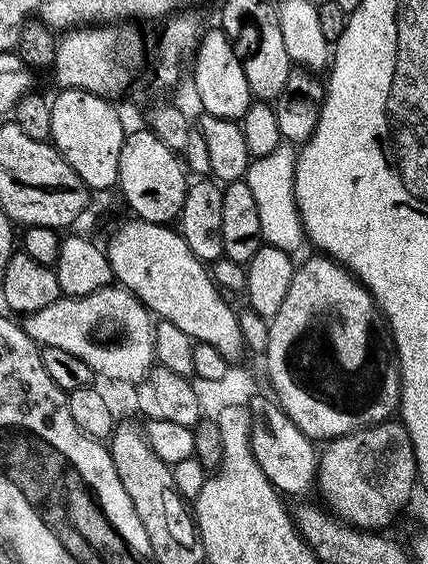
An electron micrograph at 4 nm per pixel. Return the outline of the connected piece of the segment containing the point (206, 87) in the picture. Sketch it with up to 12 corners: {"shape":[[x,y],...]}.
{"shape":[[205,30],[191,60],[203,110],[243,120],[253,102],[225,31]]}

